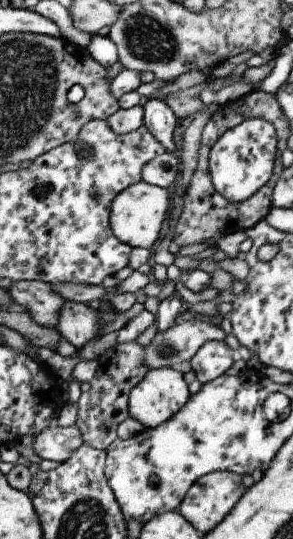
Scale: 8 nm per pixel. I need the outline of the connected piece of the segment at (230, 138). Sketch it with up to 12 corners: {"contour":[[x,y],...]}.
{"contour":[[246,119],[209,154],[216,192],[231,204],[270,180],[277,132]]}

